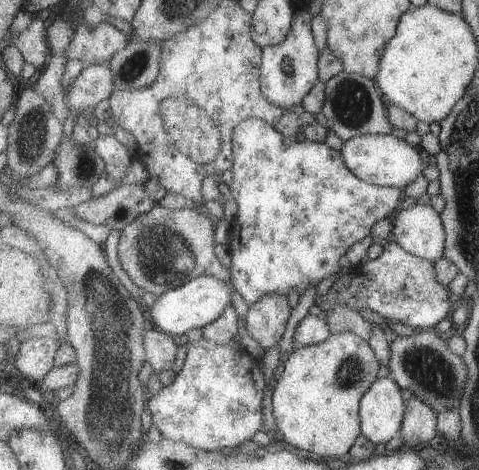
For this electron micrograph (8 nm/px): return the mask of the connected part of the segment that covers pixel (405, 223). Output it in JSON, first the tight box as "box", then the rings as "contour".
{"box":[392,203,446,261],"contour":[[[416,203],[400,210],[392,233],[405,251],[425,260],[437,261],[444,257],[446,230],[442,215],[429,204]]]}

